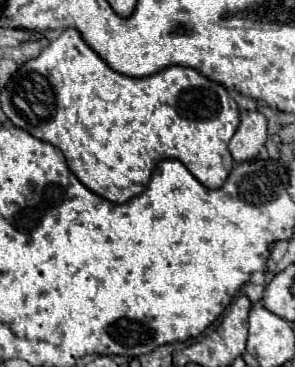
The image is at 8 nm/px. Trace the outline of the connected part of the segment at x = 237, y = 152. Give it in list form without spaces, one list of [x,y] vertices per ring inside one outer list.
[[[241,112],[241,124],[229,140],[229,152],[235,162],[255,160],[267,136],[267,118],[261,112]]]

